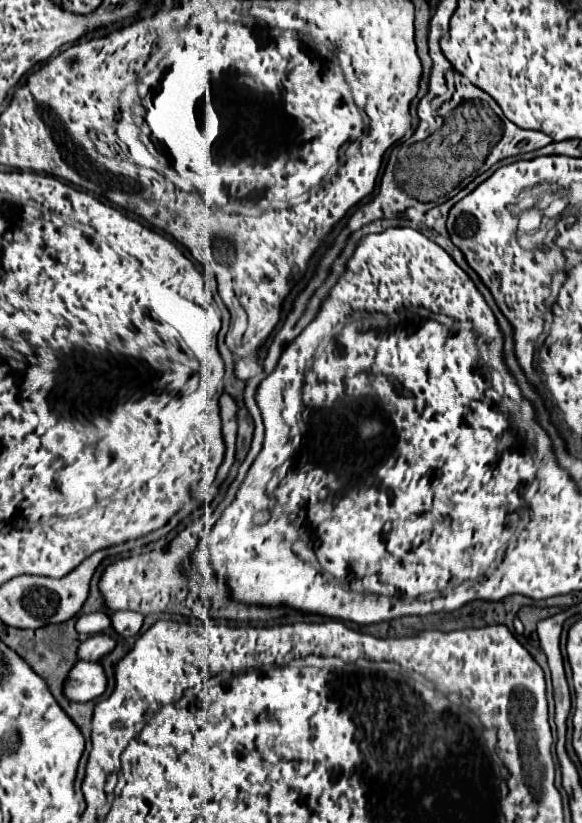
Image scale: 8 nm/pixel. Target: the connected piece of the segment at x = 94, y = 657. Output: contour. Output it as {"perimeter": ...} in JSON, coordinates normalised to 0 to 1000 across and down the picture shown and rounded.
{"perimeter":[[[174,769],[174,772],[160,772],[153,776],[146,776],[136,789],[132,789],[132,798],[143,803],[170,803],[177,796],[184,796],[191,789],[198,786],[198,776]]]}

